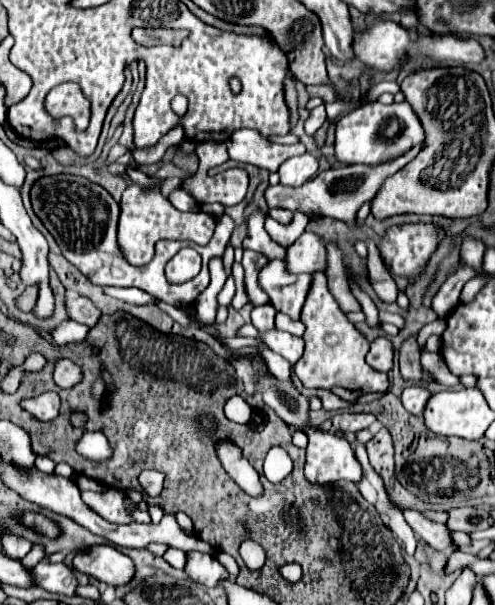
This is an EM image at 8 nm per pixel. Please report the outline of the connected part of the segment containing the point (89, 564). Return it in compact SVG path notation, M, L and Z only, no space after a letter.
M95 545L73 559L73 567L107 585L127 585L135 575L135 563L113 545Z

